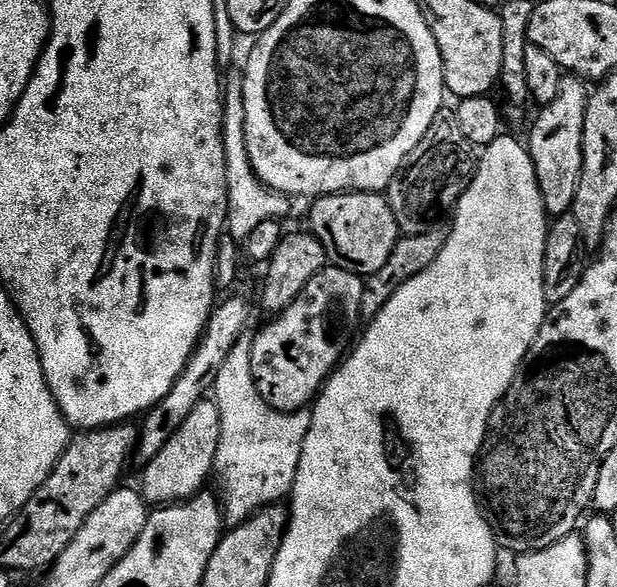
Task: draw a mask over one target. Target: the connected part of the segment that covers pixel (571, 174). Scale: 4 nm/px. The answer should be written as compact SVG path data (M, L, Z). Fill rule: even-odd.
M572 75L562 76L559 95L555 95L555 100L551 103L540 106L538 113L541 114L534 119L533 126L529 129L529 141L527 140L529 158L533 160L541 198L545 204L546 214L550 218L562 217L564 213L570 212L575 203L575 195L579 191L579 179L583 175L583 123L587 119L587 103L590 96L590 82Z

